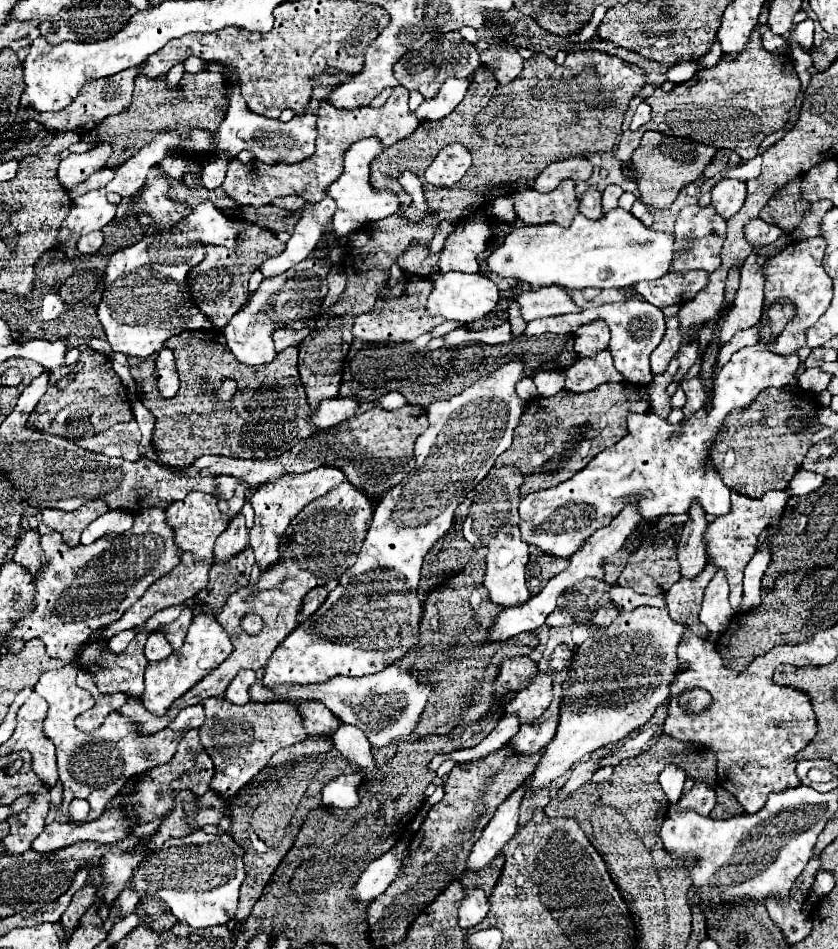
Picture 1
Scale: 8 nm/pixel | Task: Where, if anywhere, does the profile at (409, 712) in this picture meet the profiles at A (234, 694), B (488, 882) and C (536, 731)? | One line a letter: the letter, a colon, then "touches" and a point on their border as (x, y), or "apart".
A: touches (248, 691)
B: apart
C: apart

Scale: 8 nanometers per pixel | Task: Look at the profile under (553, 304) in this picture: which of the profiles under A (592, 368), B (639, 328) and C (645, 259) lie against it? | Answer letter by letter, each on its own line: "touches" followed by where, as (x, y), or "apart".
A: apart
B: touches (554, 316)
C: touches (547, 285)

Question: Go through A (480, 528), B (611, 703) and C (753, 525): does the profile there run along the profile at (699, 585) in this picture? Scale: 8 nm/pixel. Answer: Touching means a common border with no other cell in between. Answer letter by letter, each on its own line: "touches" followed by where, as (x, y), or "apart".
A: apart
B: touches (672, 618)
C: touches (713, 564)

